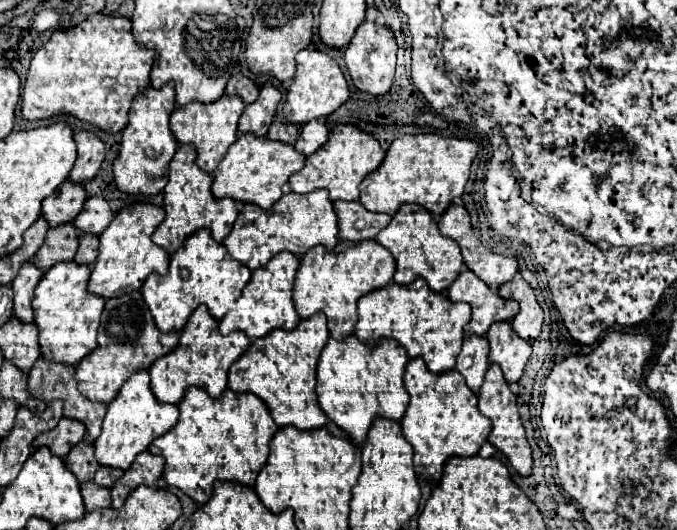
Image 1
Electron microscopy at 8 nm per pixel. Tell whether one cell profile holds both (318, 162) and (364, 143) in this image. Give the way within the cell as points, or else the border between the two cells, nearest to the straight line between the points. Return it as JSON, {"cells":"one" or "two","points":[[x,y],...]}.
{"cells":"one","points":[[323,155],[364,145]]}

